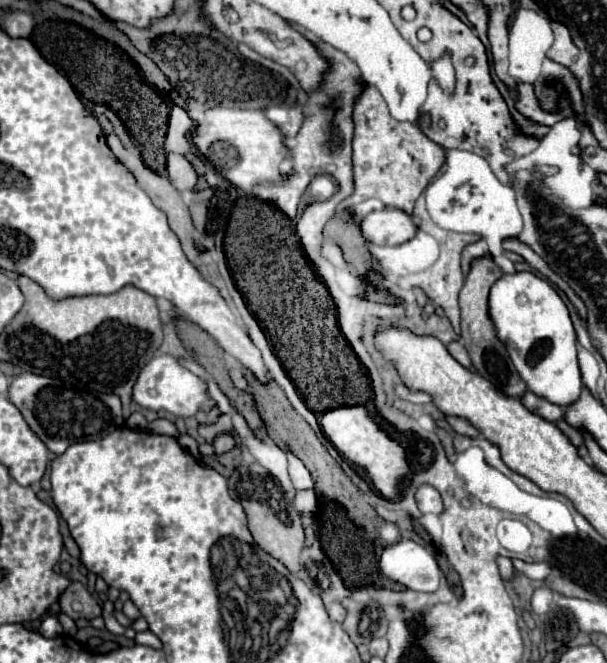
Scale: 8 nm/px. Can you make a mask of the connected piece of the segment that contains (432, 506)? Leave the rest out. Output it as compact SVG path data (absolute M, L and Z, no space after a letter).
M421 484L415 492L415 502L419 506L419 510L423 514L433 512L433 514L441 514L443 512L443 500L439 498L439 492L429 486L429 484Z

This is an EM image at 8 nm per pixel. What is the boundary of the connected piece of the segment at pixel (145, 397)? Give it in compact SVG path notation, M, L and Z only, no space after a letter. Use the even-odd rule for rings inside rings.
M163 354L163 356L155 356L141 370L141 374L137 378L137 384L133 388L133 400L141 408L147 408L147 410L155 410L155 412L167 410L167 412L171 412L175 416L189 418L189 416L195 416L197 410L205 410L207 412L211 406L215 406L213 398L209 398L209 394L205 390L207 390L207 382L205 380L197 378L187 368L181 368L181 364L173 356ZM181 370L183 370L183 374L181 374Z

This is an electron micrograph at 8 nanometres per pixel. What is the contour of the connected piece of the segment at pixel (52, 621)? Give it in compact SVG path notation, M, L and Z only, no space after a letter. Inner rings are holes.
M47 616L47 618L41 622L41 626L39 626L39 632L41 632L45 638L55 638L55 636L63 634L63 626L59 624L59 620L57 620L57 618L53 618L53 616Z

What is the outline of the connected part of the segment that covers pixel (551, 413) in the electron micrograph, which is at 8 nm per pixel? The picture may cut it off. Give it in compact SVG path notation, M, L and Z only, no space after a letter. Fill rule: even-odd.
M527 392L527 394L521 398L521 402L523 402L523 406L525 406L527 410L531 410L533 414L539 414L541 418L545 418L545 420L549 420L549 422L553 422L553 424L557 424L557 422L563 418L563 410L561 410L559 406L555 406L555 404L547 402L547 400L539 398L539 396L535 396L533 392Z

